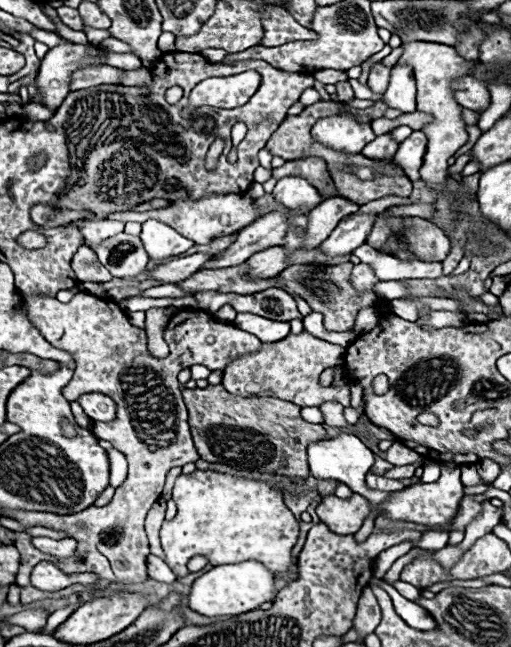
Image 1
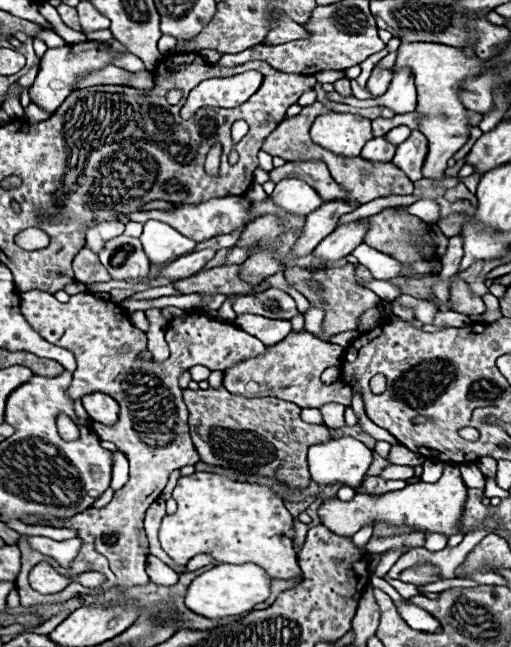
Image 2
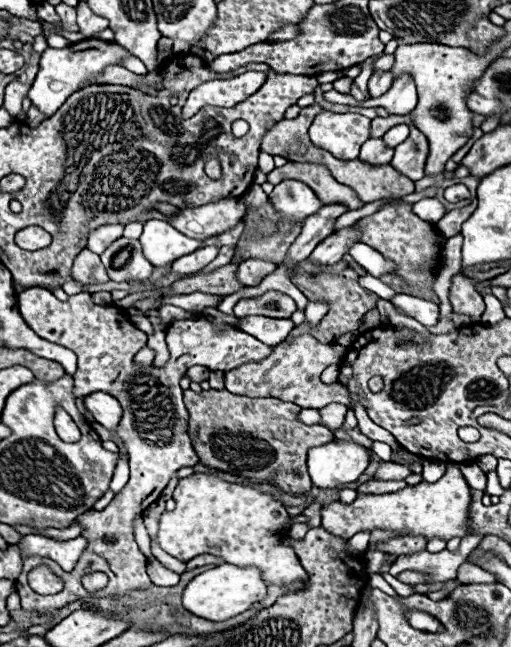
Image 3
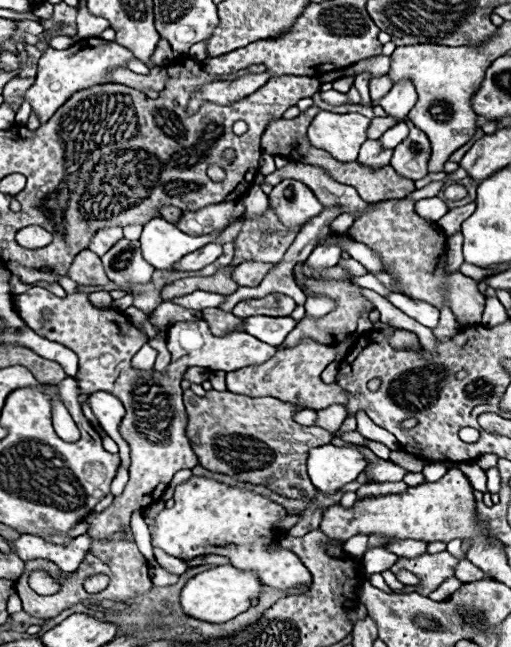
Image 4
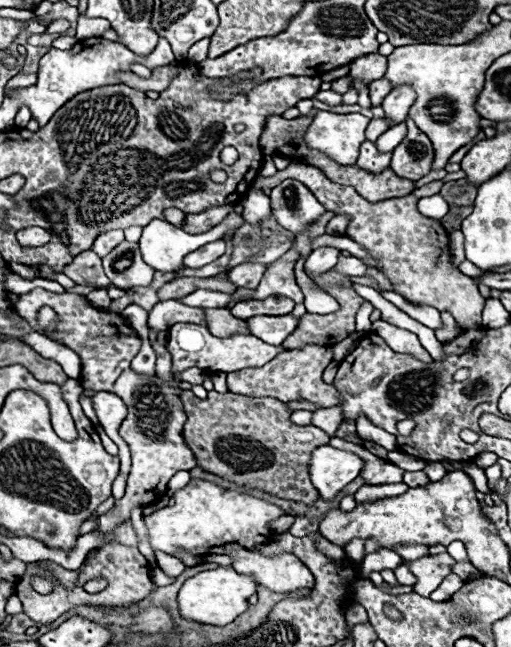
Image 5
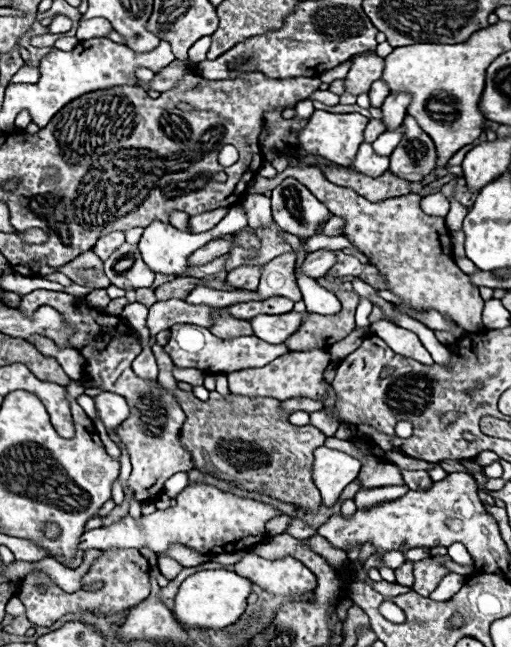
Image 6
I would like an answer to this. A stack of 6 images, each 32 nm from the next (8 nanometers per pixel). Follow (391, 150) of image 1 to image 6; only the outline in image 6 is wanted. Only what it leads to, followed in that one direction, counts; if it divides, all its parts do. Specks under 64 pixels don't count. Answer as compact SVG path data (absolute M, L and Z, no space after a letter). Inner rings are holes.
M364 142L360 148L358 148L358 154L354 158L354 162L348 166L350 170L356 170L360 174L368 174L372 178L384 174L388 170L388 156L378 156L374 150L372 150L372 144Z

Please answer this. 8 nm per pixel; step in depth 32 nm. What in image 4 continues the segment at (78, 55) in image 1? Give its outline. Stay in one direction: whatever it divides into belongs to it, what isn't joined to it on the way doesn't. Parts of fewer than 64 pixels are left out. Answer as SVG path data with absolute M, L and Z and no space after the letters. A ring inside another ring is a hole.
M88 38L88 40L80 40L78 44L70 46L68 50L54 50L48 48L40 62L38 62L38 74L36 74L36 82L24 92L22 100L28 102L32 106L32 112L38 114L40 124L48 122L48 118L76 92L86 90L90 86L98 86L98 84L110 84L112 80L108 80L106 76L110 74L110 68L126 68L128 62L135 56L133 53L116 44L116 42L108 42L102 38Z

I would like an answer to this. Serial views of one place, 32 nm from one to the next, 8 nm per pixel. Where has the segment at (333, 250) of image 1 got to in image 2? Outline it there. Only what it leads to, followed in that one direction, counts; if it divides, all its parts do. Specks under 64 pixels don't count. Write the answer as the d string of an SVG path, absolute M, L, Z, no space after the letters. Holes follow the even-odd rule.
M360 220L346 224L346 226L338 226L328 238L324 238L324 242L320 242L320 246L316 246L314 256L322 258L326 262L332 260L340 260L346 254L350 254L358 244L362 244L362 238L366 234L366 224Z

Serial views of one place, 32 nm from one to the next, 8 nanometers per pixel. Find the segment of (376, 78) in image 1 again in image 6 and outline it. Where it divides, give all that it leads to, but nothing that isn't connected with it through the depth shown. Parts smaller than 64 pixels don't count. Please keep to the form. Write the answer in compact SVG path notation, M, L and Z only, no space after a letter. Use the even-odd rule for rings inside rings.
M382 80L374 82L372 88L370 88L370 92L368 92L370 106L372 106L372 108L380 108L380 106L384 104L384 98L386 98L388 94L390 94L390 90L388 90L388 86L386 86Z

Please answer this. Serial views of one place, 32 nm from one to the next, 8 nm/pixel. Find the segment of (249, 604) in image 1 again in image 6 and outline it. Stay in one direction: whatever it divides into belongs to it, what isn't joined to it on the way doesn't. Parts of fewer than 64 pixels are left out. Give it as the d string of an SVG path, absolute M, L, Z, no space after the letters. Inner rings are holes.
M202 570L196 572L192 576L188 576L180 588L178 594L174 598L174 618L190 628L212 628L212 630L220 630L224 626L234 624L240 614L244 614L246 610L246 598L252 592L252 582L248 578L238 576L232 570Z

